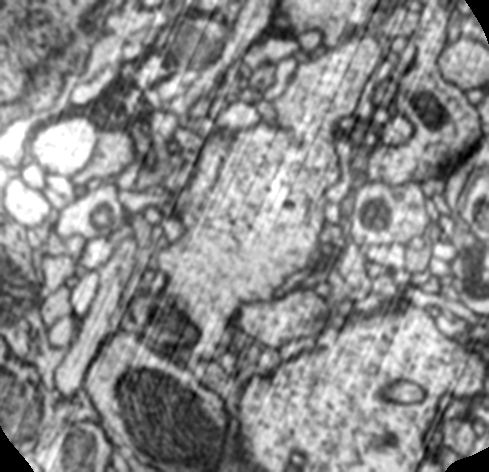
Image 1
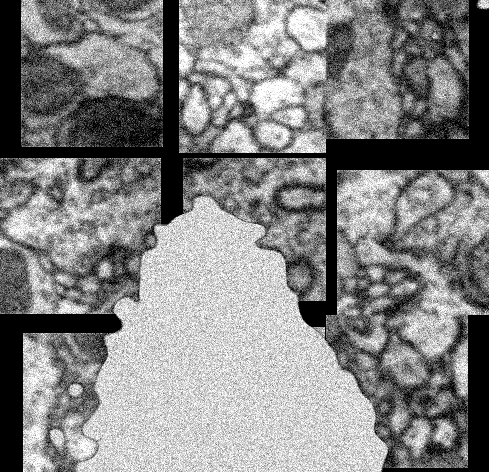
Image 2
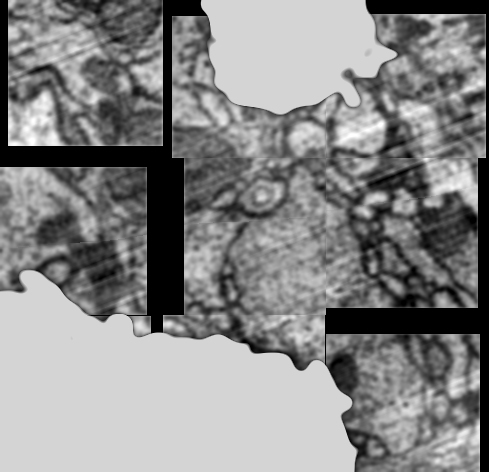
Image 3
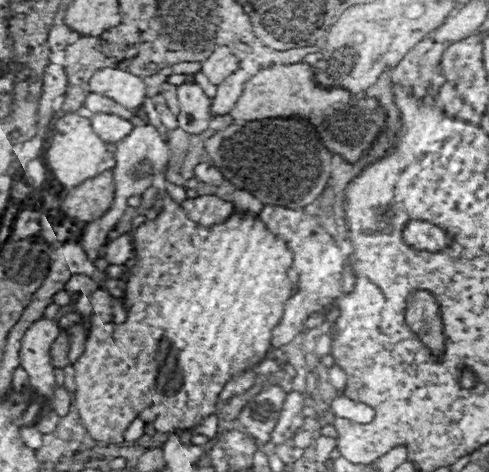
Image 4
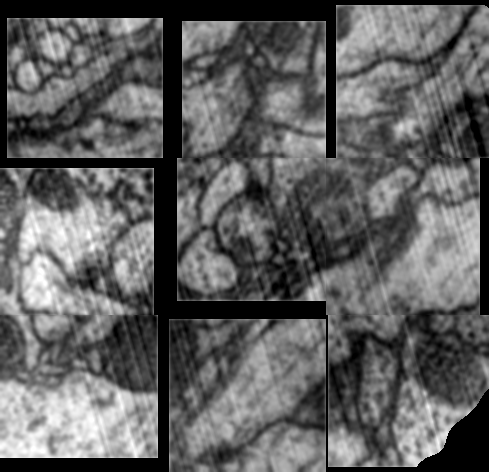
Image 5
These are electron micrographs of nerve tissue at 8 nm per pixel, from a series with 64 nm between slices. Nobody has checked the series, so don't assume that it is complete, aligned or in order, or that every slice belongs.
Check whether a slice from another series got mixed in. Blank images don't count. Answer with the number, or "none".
5

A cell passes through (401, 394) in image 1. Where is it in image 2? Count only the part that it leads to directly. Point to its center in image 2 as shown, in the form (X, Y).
(298, 278)

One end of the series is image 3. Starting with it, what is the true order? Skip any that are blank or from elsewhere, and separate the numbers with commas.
3, 4, 2, 1

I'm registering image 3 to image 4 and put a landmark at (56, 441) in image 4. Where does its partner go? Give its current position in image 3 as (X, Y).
(454, 440)

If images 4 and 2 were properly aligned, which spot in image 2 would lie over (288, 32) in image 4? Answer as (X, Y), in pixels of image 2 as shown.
(120, 5)

